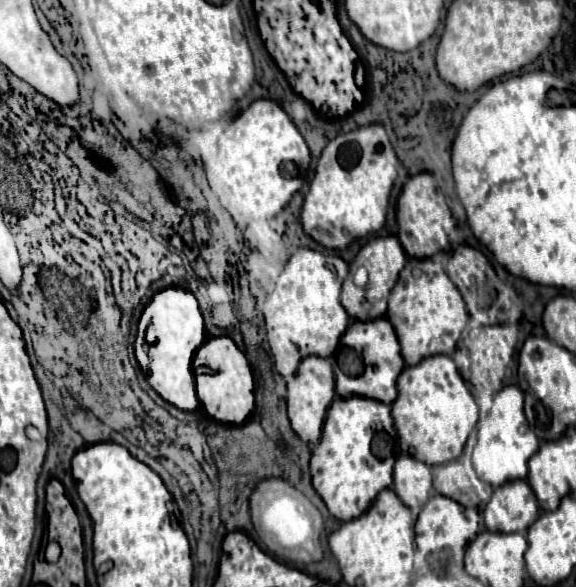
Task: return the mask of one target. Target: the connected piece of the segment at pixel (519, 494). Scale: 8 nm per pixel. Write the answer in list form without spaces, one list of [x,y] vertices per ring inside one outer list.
[[[527,481],[497,487],[483,509],[483,523],[493,533],[525,533],[539,517],[539,503]]]

